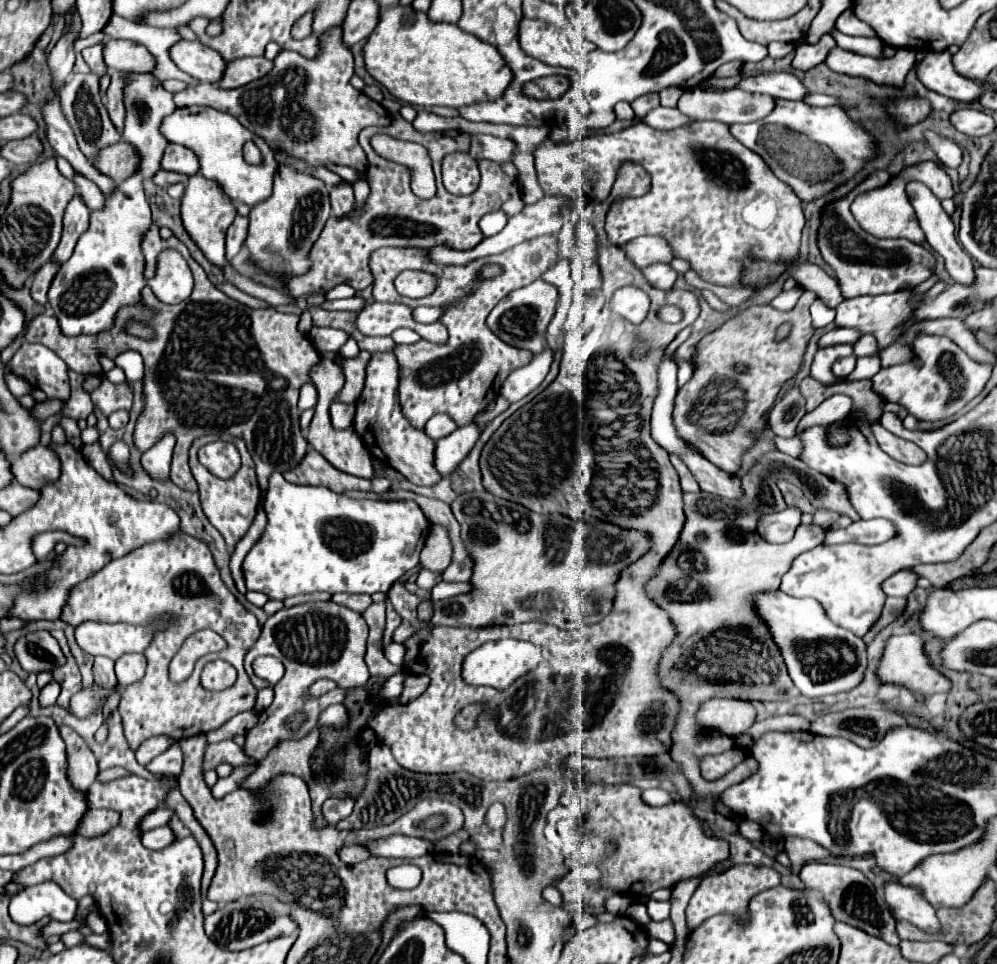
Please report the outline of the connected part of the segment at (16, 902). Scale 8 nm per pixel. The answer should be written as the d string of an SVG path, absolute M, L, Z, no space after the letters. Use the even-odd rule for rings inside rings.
M43 881L9 897L11 919L19 925L37 923L49 915L57 921L71 921L77 901L71 899L55 881Z

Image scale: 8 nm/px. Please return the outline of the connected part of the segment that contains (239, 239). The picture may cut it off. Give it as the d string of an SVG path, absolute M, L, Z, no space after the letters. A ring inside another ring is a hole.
M237 215L235 221L231 223L231 227L226 231L226 257L231 259L233 255L237 255L237 251L241 249L243 241L247 239L247 225L249 225L249 217Z

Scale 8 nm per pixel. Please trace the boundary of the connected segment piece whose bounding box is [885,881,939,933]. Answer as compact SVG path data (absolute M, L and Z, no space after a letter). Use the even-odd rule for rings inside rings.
M899 881L885 883L885 901L895 919L905 919L923 931L939 931L935 909L925 901L917 887L905 887Z

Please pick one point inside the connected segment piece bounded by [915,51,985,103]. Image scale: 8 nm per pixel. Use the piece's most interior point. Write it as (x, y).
(936, 72)

